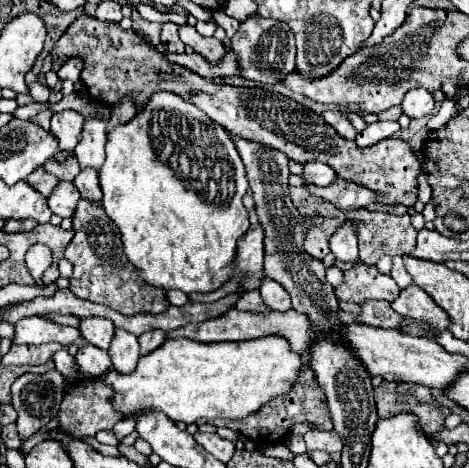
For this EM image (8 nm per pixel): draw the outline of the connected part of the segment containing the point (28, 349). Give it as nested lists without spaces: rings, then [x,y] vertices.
[[[56,342],[42,344],[42,346],[18,346],[18,344],[12,344],[10,352],[2,358],[2,364],[4,366],[12,366],[12,364],[44,364],[60,348],[62,346],[56,344]]]

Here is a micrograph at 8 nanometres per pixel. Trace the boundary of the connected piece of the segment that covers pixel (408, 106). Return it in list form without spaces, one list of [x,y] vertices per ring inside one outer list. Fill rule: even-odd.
[[[416,88],[412,92],[408,92],[400,104],[402,112],[408,116],[408,118],[422,118],[422,116],[430,116],[434,112],[434,98],[428,90],[424,88]]]

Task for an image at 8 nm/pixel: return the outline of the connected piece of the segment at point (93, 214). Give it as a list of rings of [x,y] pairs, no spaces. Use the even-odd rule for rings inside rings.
[[[80,200],[80,204],[74,210],[72,216],[72,230],[74,238],[70,246],[66,248],[66,258],[72,262],[72,286],[70,290],[82,298],[90,300],[94,304],[106,304],[108,308],[122,312],[124,316],[134,316],[142,312],[159,314],[168,309],[165,290],[154,288],[140,280],[140,274],[130,264],[130,260],[124,256],[122,244],[120,244],[120,232],[116,224],[106,216],[100,202],[88,202]]]

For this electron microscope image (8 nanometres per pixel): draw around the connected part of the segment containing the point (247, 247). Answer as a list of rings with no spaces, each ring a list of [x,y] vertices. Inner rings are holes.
[[[250,226],[248,232],[238,240],[238,256],[236,256],[236,274],[248,274],[242,288],[258,288],[264,272],[264,230],[262,226]]]

